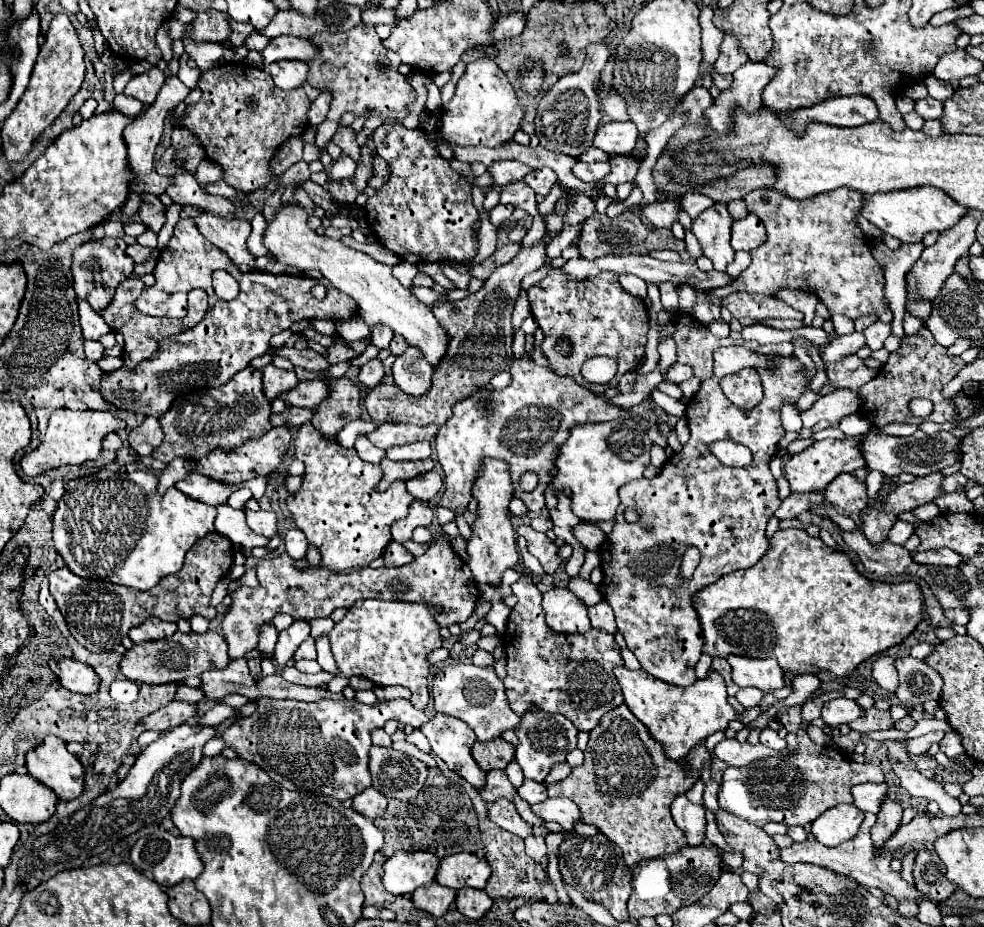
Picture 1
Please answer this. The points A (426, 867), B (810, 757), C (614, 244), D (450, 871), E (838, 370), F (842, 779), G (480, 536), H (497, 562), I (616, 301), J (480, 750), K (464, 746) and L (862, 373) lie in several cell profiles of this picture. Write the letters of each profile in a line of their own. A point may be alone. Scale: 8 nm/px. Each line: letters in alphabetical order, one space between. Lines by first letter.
A
B F
C
D
E L
G H
I
J
K

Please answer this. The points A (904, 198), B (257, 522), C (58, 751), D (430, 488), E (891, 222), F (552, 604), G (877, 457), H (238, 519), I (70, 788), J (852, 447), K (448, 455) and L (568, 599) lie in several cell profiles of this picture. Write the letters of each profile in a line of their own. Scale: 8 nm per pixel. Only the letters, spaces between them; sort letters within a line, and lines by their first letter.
A E
B
C I
D
F L
G
H
J
K

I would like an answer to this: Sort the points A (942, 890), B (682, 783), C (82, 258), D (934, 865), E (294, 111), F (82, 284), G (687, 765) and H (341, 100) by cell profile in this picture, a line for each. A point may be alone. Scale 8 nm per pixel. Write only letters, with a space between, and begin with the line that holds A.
A D
B G
C F
E
H

